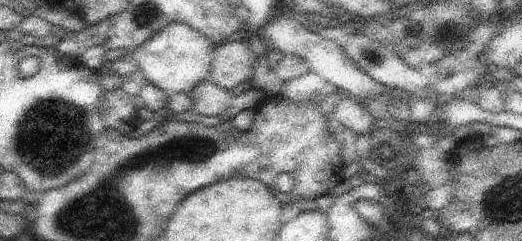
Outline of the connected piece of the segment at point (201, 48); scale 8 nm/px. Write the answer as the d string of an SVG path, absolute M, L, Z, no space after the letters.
M176 22L176 24L168 24L162 32L152 36L138 50L134 50L132 58L138 64L138 70L142 72L146 82L162 90L162 94L168 98L172 92L190 94L194 86L206 82L214 48L216 46L212 46L212 42L208 42L208 38L202 36L198 30Z

